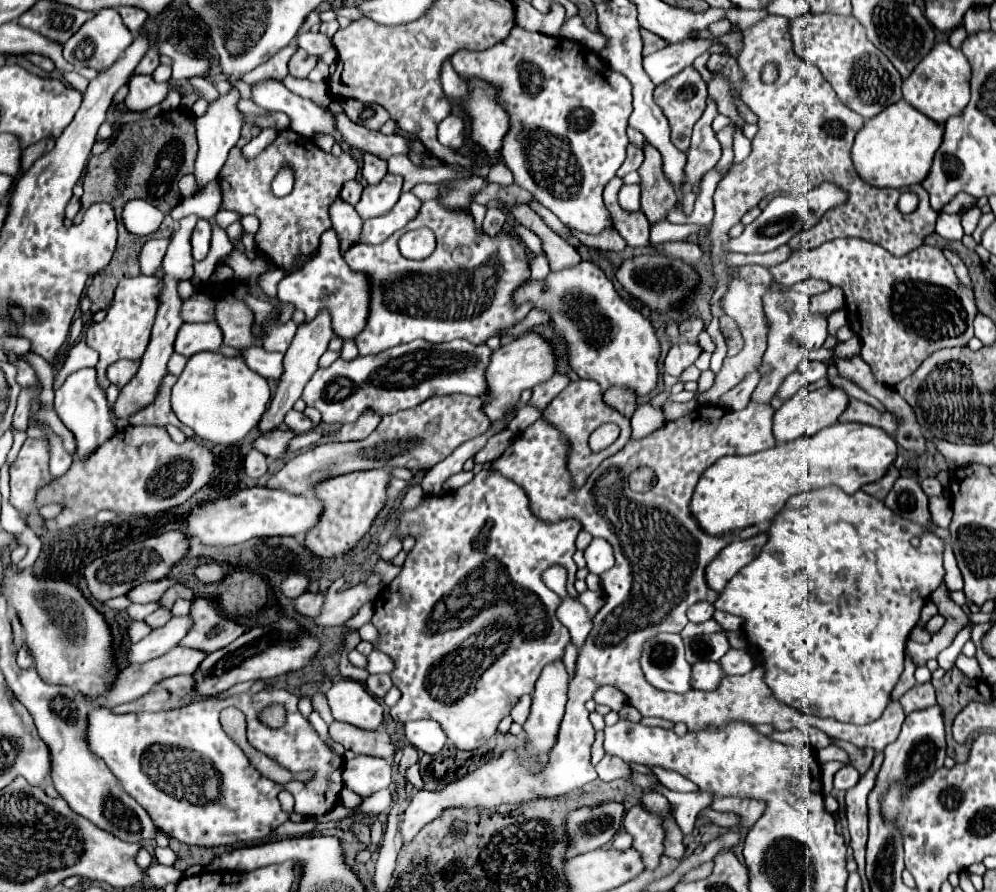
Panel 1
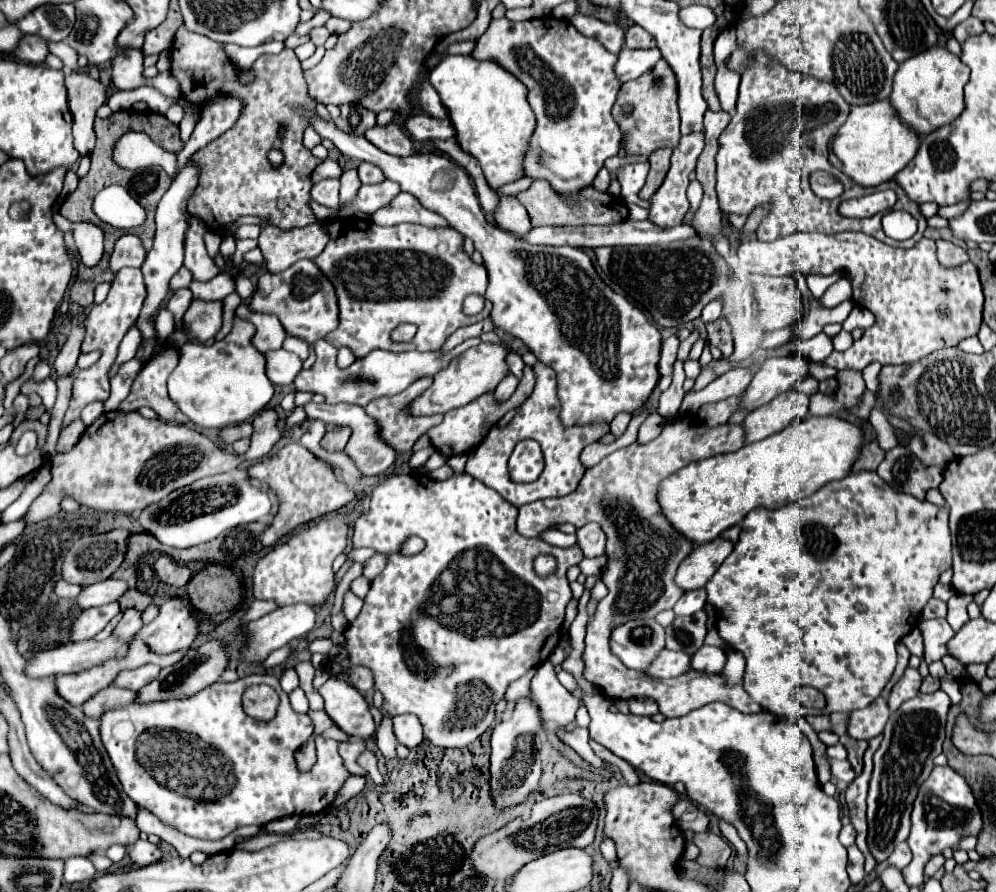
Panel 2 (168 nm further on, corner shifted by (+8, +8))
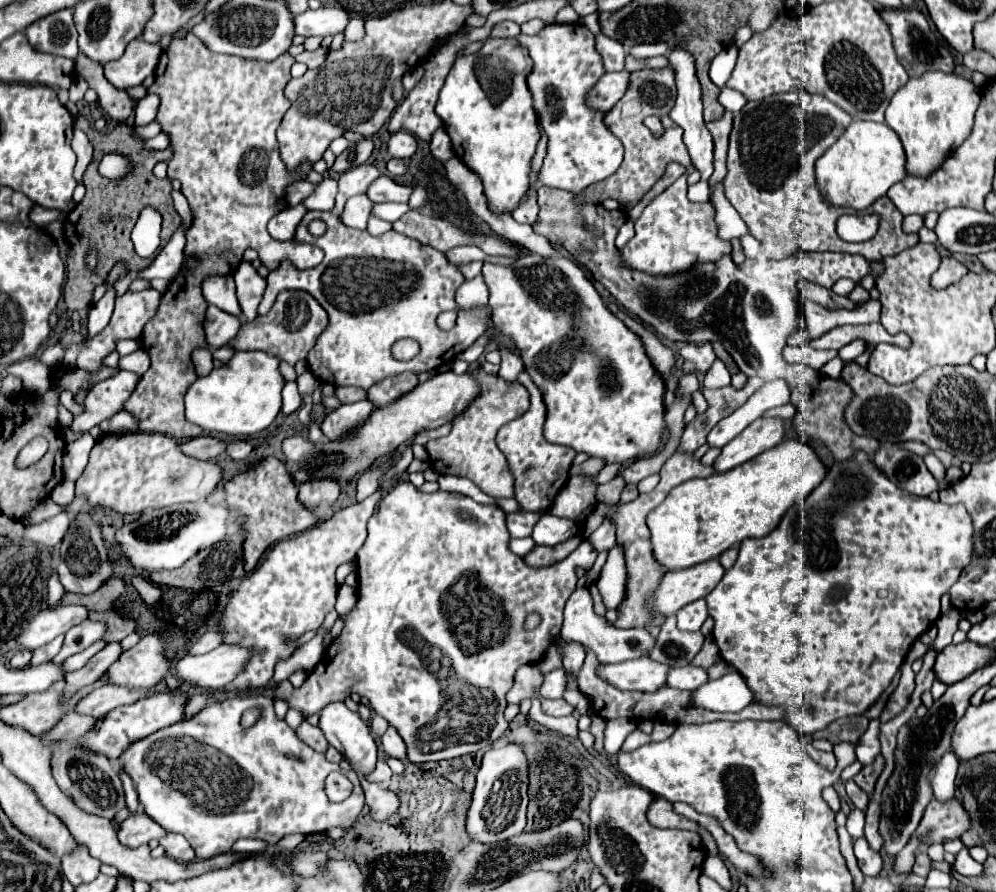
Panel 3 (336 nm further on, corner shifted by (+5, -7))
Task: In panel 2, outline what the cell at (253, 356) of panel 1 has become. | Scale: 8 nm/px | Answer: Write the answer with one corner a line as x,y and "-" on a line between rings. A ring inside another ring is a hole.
285,349
267,353
267,375
275,385
293,385
303,361

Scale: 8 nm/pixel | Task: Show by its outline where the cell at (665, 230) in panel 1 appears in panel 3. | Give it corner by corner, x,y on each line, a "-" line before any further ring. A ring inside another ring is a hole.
700,180
694,186
688,186
688,200
692,202
708,202
708,194
710,194
710,186
704,180

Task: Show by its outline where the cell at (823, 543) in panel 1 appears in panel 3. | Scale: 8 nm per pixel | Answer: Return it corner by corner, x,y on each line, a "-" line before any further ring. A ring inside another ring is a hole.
858,452
848,462
836,462
830,466
826,480
806,498
802,498
794,508
790,508
780,526
764,538
746,538
740,544
740,554
736,564
726,570
724,578
718,586
706,596
708,614
714,618
714,640
720,648
720,656
724,662
734,666
744,678
754,694
756,704
764,706
784,706
786,722
800,734
812,734
816,730
824,730
830,722
846,716
862,716
866,710
882,696
882,692
892,682
900,664
904,662
910,646
924,634
940,616
940,596
950,590
950,586
958,580
962,570
970,564
972,556
972,520
962,504
946,506
942,502
932,502
930,498
910,496
898,486
894,486
886,476
874,466
874,462
-
802,706
812,706
814,714
800,710

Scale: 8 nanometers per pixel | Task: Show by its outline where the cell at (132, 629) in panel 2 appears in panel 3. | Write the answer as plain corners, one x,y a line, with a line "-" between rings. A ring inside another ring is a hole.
110,642
106,644
106,648
102,652
98,652
84,668
76,670
76,672
68,672
66,674
66,694
64,696
72,696
74,692
78,692
80,688
96,682
108,668
114,660
118,660
118,656
122,654
122,646
120,642

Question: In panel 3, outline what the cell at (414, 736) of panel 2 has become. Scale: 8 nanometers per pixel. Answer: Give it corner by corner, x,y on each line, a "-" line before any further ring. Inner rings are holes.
388,728
386,734
382,736
382,744
384,744
384,750
388,756
392,758
398,758
398,760
406,760
406,744
404,740
398,736
398,730
396,728

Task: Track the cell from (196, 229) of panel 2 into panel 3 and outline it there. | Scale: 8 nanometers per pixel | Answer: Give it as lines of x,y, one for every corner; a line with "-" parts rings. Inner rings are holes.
206,276
202,280
202,294
208,304
238,316
240,306
236,298
236,284
232,276

